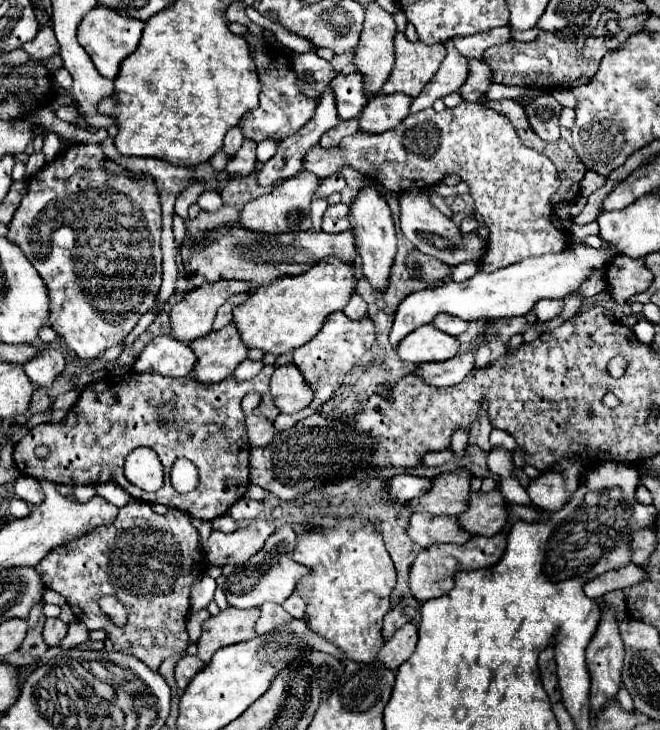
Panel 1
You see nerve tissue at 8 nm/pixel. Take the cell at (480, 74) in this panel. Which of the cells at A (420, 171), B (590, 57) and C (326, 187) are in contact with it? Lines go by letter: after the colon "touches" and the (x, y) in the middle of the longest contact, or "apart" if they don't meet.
A: touches (471, 101)
B: touches (490, 68)
C: apart

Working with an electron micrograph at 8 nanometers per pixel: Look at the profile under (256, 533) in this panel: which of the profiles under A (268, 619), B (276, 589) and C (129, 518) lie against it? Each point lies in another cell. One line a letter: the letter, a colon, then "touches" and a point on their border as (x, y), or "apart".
A: apart
B: touches (251, 556)
C: touches (203, 557)

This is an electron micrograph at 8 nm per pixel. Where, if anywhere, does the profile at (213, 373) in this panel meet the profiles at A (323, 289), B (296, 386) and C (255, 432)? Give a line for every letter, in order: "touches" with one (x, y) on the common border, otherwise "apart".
A: touches (239, 335)
B: apart
C: apart

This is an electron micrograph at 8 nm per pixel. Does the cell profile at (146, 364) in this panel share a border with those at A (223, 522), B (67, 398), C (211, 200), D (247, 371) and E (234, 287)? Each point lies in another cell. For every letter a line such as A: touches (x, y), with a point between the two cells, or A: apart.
A: apart
B: apart
C: apart
D: apart
E: touches (179, 340)

